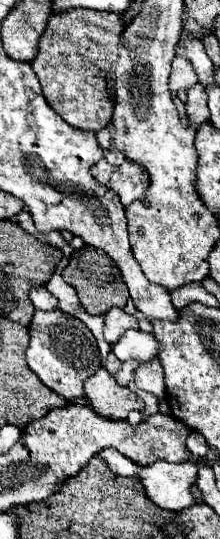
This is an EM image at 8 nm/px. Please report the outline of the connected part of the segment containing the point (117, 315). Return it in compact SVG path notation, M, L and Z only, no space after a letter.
M112 307L108 313L104 313L104 339L114 345L120 335L126 331L126 329L132 329L132 327L138 327L138 321L134 315L128 315L126 311L118 309L118 307Z

